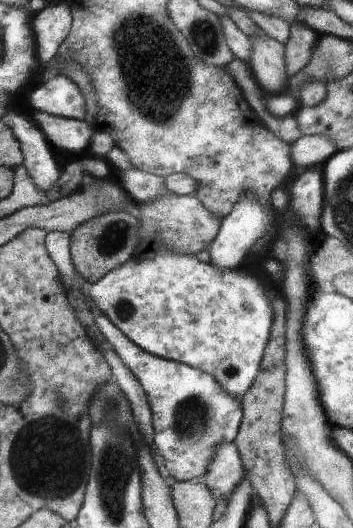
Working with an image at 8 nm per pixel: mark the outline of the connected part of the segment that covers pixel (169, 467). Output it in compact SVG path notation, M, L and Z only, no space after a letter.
M79 274L74 278L81 284L93 308L97 329L146 392L152 411L153 446L162 455L163 471L177 481L202 479L213 457L214 447L226 441L233 442L240 430L243 417L241 400L229 393L213 374L183 362L160 358L136 346L105 314L95 308L85 280Z

